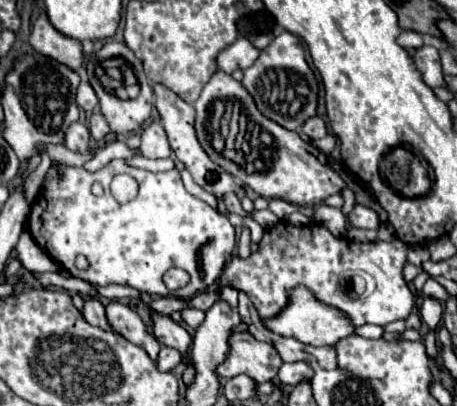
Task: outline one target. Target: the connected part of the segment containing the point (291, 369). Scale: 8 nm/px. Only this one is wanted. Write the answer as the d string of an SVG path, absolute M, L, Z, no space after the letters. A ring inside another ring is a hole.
M296 361L296 363L284 363L278 371L278 379L282 385L298 385L300 381L310 381L314 371L306 361Z

